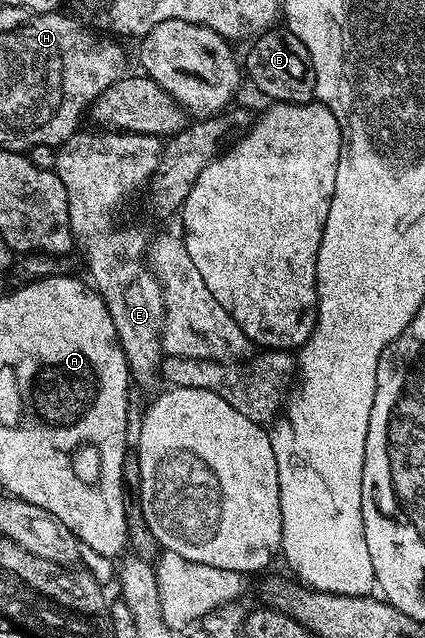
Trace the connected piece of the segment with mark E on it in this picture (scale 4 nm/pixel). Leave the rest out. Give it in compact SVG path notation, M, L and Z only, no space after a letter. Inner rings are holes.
M126 134L124 142L116 141L116 146L92 146L92 150L84 150L84 154L76 154L76 142L65 142L56 151L57 162L55 172L58 180L62 180L62 188L66 188L68 207L70 208L70 224L72 237L77 247L84 249L84 258L88 261L88 274L91 285L97 294L104 299L110 312L110 320L114 320L116 334L120 338L122 352L128 358L128 372L133 383L148 390L161 377L160 364L165 357L160 343L164 332L164 289L160 281L152 273L146 255L150 245L149 235L135 230L132 226L116 226L116 209L127 198L143 191L152 175L156 173L162 156L148 154L148 134Z

